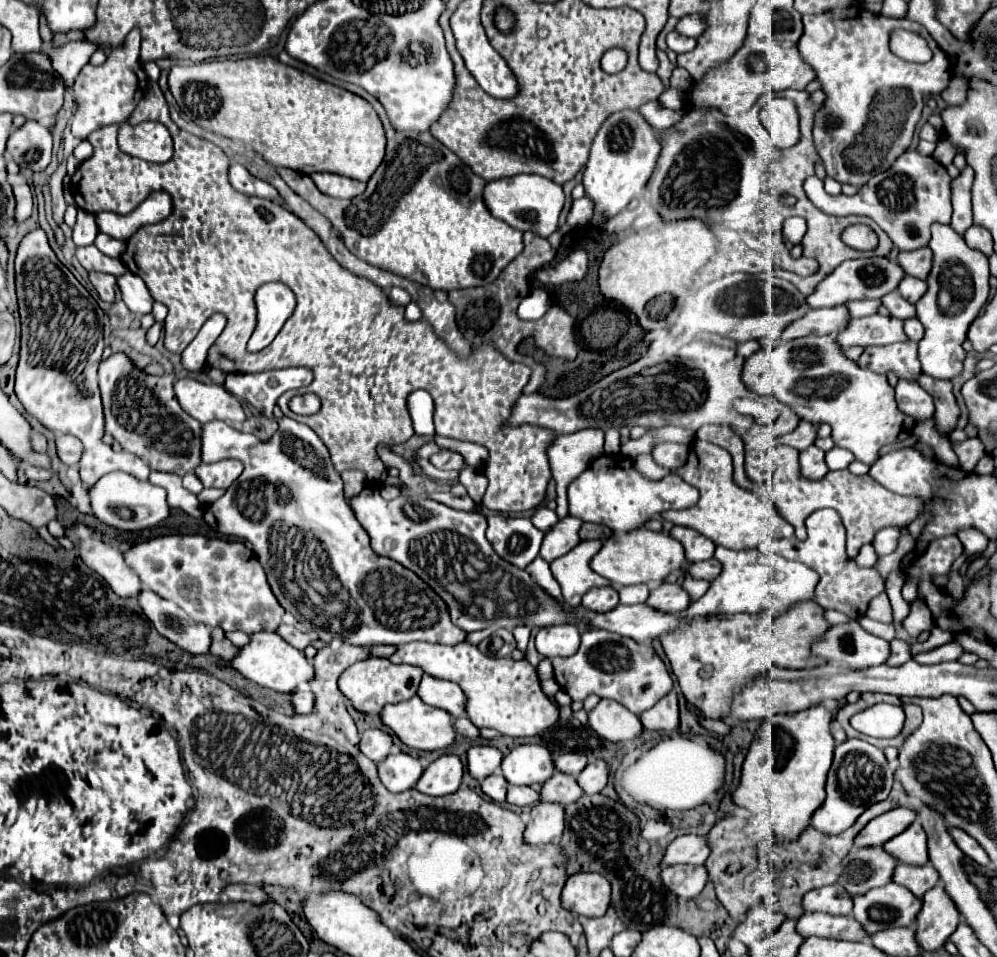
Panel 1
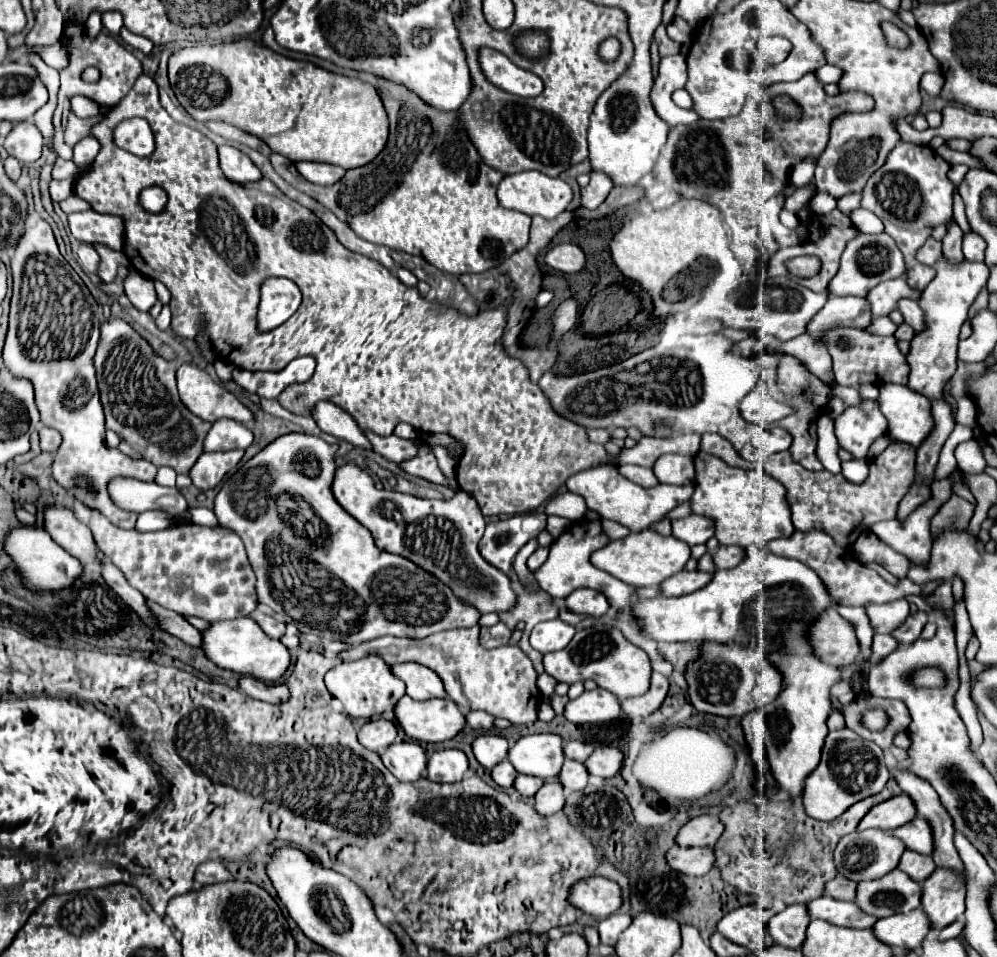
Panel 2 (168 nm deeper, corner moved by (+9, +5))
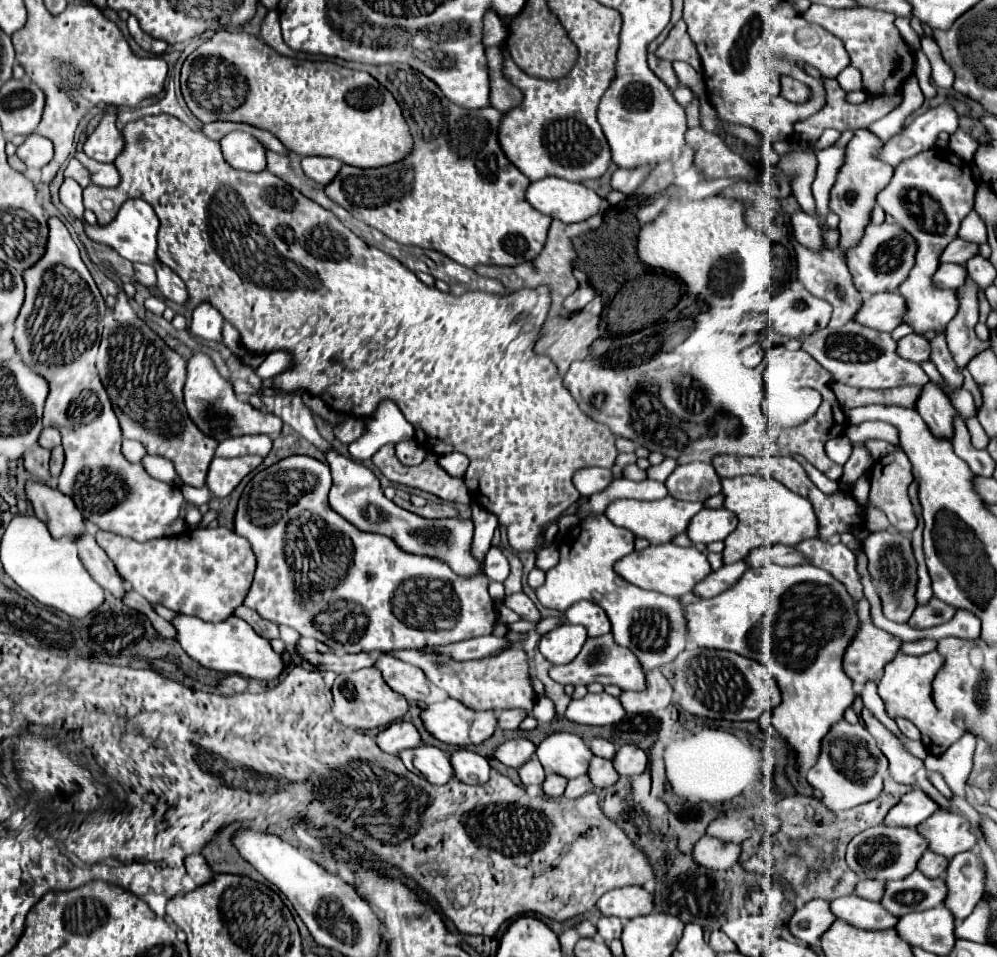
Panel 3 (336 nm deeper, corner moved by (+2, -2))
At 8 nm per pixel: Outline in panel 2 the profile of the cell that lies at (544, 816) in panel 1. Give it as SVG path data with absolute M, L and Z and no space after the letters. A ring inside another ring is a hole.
M550 782L550 784L544 784L544 786L536 792L536 796L534 796L534 800L536 800L534 808L536 808L540 814L550 816L550 814L554 814L554 812L558 812L558 810L564 808L564 798L566 798L566 796L564 796L562 784L560 784L560 782Z

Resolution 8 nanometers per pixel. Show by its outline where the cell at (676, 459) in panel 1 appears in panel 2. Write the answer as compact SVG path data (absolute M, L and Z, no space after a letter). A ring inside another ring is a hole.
M664 454L656 460L654 474L662 484L694 484L694 458Z

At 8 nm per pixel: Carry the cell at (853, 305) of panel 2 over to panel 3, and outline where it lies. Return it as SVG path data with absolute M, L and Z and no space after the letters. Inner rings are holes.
M877 293L863 299L859 311L853 315L853 321L875 331L891 333L901 323L903 313L905 313L905 303L901 295Z

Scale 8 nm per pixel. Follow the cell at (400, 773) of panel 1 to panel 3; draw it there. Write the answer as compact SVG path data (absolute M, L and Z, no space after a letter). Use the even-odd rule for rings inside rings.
M419 745L413 749L405 749L399 753L399 759L403 765L423 777L425 781L431 781L435 785L443 785L453 779L453 771L449 765L449 755L445 751L431 747L431 745Z

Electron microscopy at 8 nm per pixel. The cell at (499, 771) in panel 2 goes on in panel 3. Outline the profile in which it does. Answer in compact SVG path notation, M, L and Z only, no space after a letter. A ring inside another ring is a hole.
M533 757L523 767L519 767L519 779L523 785L533 785L533 783L541 785L541 781L545 779L545 771L541 769L539 761Z

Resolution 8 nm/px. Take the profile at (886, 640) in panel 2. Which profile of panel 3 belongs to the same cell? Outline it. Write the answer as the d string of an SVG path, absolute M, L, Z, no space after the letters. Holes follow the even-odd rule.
M921 639L921 641L913 641L913 643L903 643L901 653L905 653L905 655L923 655L923 653L933 651L937 647L935 643L937 641L933 641L933 639Z

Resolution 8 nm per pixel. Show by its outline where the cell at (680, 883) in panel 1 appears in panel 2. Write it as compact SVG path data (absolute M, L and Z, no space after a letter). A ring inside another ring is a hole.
M678 844L668 850L666 860L674 870L690 874L690 876L704 876L716 862L712 846L684 848Z

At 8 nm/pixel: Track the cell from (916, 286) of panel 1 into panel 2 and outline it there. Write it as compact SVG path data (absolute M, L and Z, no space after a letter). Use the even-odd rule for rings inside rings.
M918 262L914 268L908 270L906 276L908 276L908 282L910 282L912 288L924 290L924 288L928 286L928 282L934 278L934 274L936 274L936 270L934 270L932 266L922 266L922 264Z

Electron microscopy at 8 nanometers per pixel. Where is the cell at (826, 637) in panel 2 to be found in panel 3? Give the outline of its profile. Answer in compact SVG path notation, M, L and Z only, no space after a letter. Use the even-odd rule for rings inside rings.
M863 623L845 649L843 671L855 685L863 685L883 671L883 667L897 655L899 647L899 637L885 633L873 623Z

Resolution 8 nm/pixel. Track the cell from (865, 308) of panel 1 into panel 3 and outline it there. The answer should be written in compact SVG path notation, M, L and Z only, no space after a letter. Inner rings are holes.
M929 149L903 161L895 169L889 185L877 195L877 205L881 205L883 211L891 215L895 223L917 243L915 265L909 277L897 287L897 293L905 299L903 323L911 325L917 333L945 329L957 313L955 291L933 287L931 277L939 267L937 257L941 255L941 249L957 237L961 221L973 209L975 187L973 173L963 159L949 153L949 149Z

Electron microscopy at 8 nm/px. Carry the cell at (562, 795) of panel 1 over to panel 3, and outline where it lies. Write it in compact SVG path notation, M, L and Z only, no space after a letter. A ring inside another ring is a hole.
M593 757L589 761L587 775L589 775L589 781L591 781L593 789L605 789L605 787L613 785L619 779L619 775L613 769L611 761L609 759L601 759L601 757Z

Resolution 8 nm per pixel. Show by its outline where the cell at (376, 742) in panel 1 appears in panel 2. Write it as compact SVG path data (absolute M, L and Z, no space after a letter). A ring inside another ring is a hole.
M384 718L364 724L358 732L360 744L378 754L384 754L386 748L396 740L396 736L398 736L396 724L390 720L384 720Z

